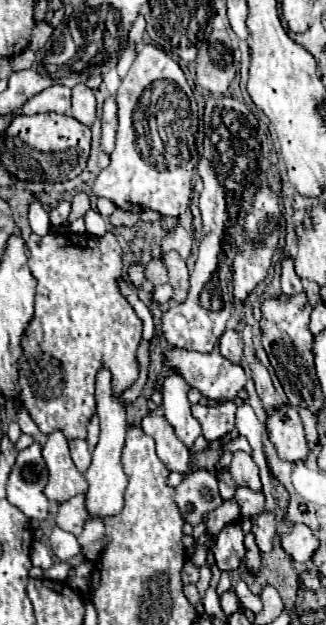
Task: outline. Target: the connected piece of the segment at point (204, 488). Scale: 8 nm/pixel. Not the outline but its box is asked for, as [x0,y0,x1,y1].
[174,470,224,526]

